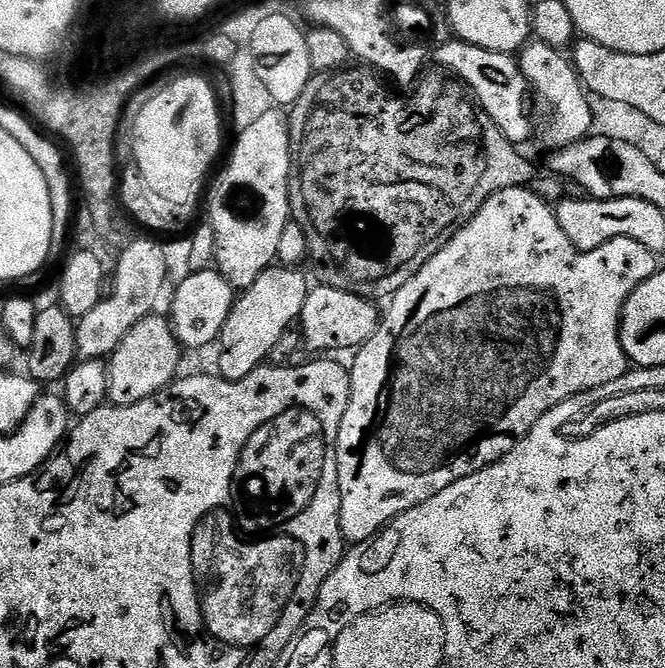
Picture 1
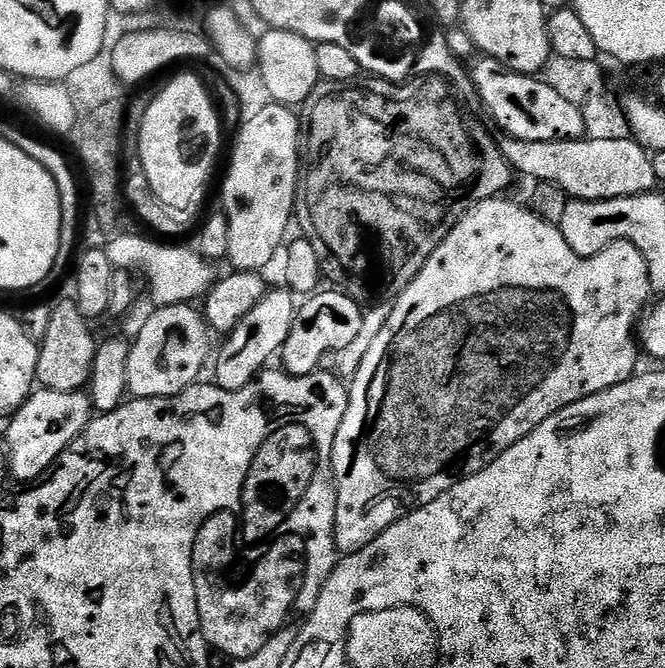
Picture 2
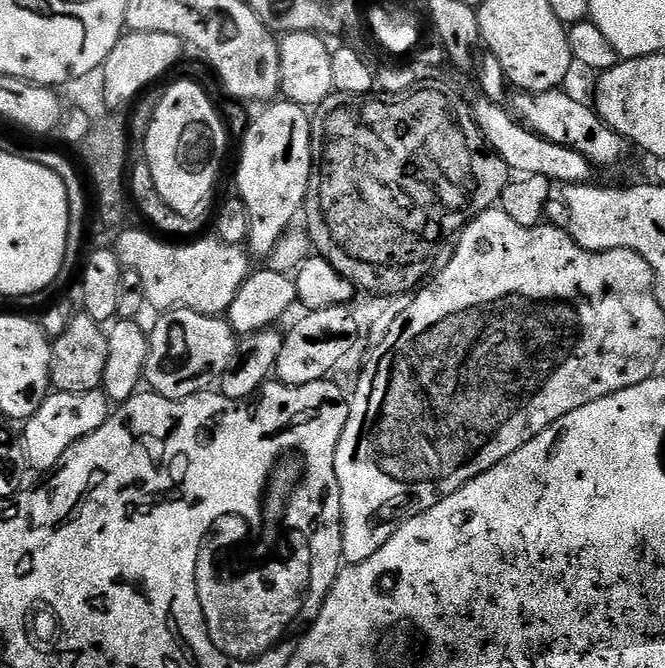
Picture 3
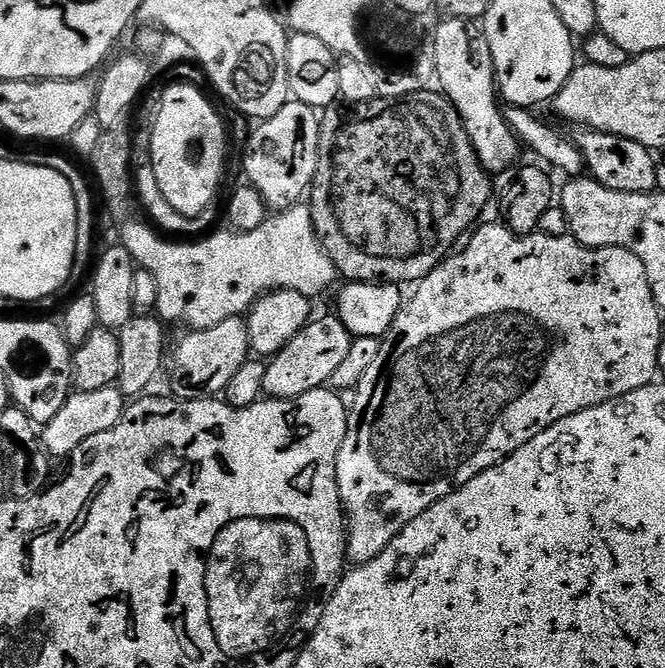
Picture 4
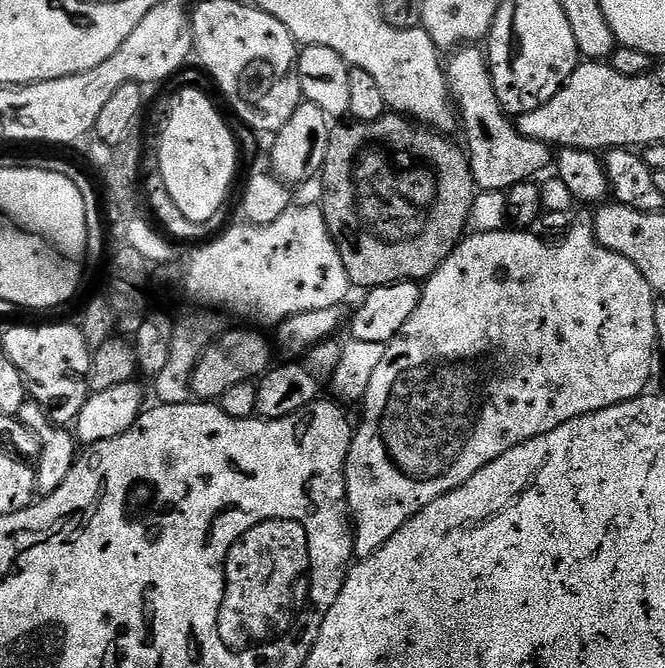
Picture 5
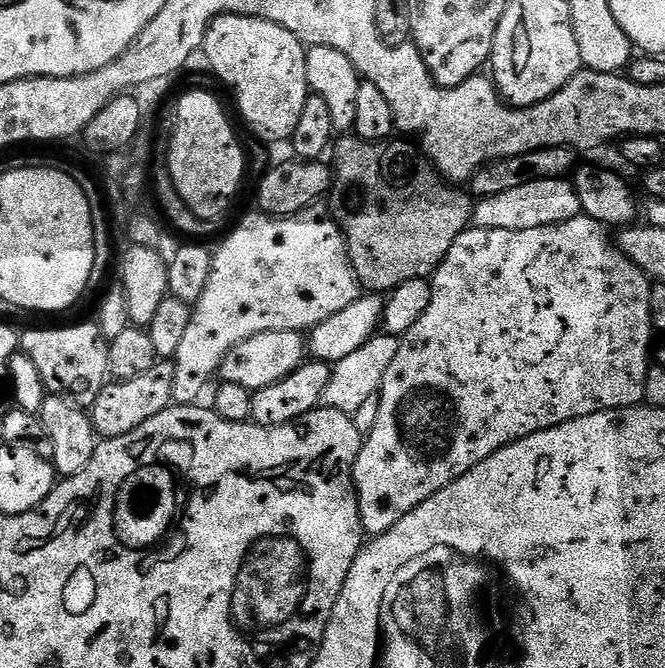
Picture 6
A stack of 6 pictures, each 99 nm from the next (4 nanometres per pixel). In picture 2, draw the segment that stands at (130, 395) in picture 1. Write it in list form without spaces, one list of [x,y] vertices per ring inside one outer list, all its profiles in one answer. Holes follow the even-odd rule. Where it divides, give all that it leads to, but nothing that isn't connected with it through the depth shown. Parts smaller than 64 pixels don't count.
[[[191,303],[186,304],[171,304],[170,306],[166,306],[165,308],[157,307],[155,310],[156,312],[152,312],[149,314],[148,317],[144,320],[144,325],[140,328],[140,333],[137,334],[136,340],[133,339],[131,341],[132,349],[130,350],[130,362],[126,366],[126,382],[128,383],[128,390],[129,393],[137,400],[145,400],[146,398],[150,398],[151,396],[173,396],[174,394],[178,394],[184,388],[189,388],[190,385],[197,383],[201,379],[200,376],[204,372],[204,367],[209,367],[210,364],[210,357],[213,355],[214,352],[214,344],[212,348],[212,340],[213,337],[210,335],[210,329],[201,313],[199,311],[196,312]]]

